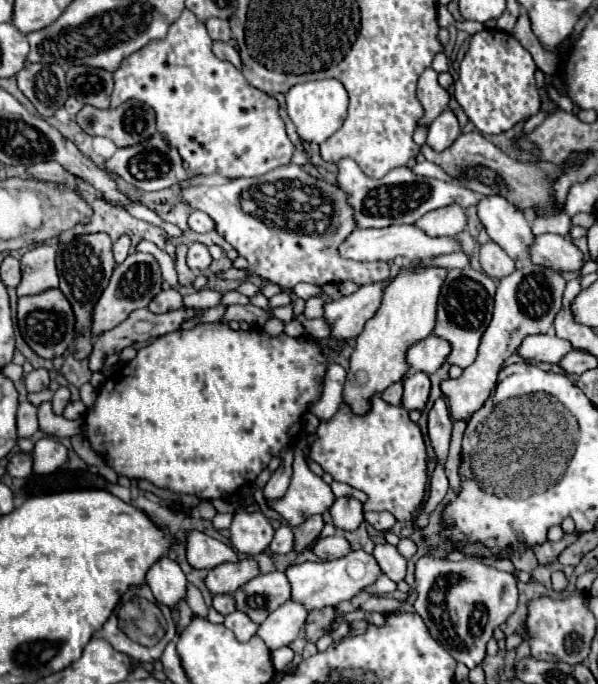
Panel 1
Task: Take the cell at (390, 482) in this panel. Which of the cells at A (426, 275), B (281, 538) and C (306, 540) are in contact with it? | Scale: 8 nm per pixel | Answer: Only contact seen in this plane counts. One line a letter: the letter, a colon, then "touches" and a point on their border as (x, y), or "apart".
A: touches (364, 414)
B: apart
C: apart

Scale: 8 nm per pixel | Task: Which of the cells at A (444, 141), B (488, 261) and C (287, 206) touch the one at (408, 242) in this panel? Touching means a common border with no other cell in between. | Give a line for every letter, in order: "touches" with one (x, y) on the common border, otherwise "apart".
A: apart
B: apart
C: touches (353, 259)

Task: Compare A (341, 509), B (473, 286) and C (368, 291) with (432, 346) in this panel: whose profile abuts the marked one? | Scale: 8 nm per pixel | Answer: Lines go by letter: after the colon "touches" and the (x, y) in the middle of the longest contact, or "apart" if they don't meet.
A: apart
B: touches (447, 340)
C: apart

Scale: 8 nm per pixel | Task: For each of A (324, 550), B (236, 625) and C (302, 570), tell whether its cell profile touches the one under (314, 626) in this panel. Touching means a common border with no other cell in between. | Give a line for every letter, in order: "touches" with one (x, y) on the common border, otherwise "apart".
A: apart
B: apart
C: touches (321, 608)

